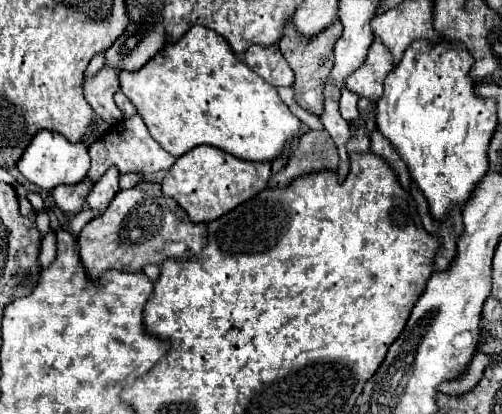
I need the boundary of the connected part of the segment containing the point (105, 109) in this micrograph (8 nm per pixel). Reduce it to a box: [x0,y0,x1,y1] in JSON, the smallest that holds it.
[84,66,122,124]

